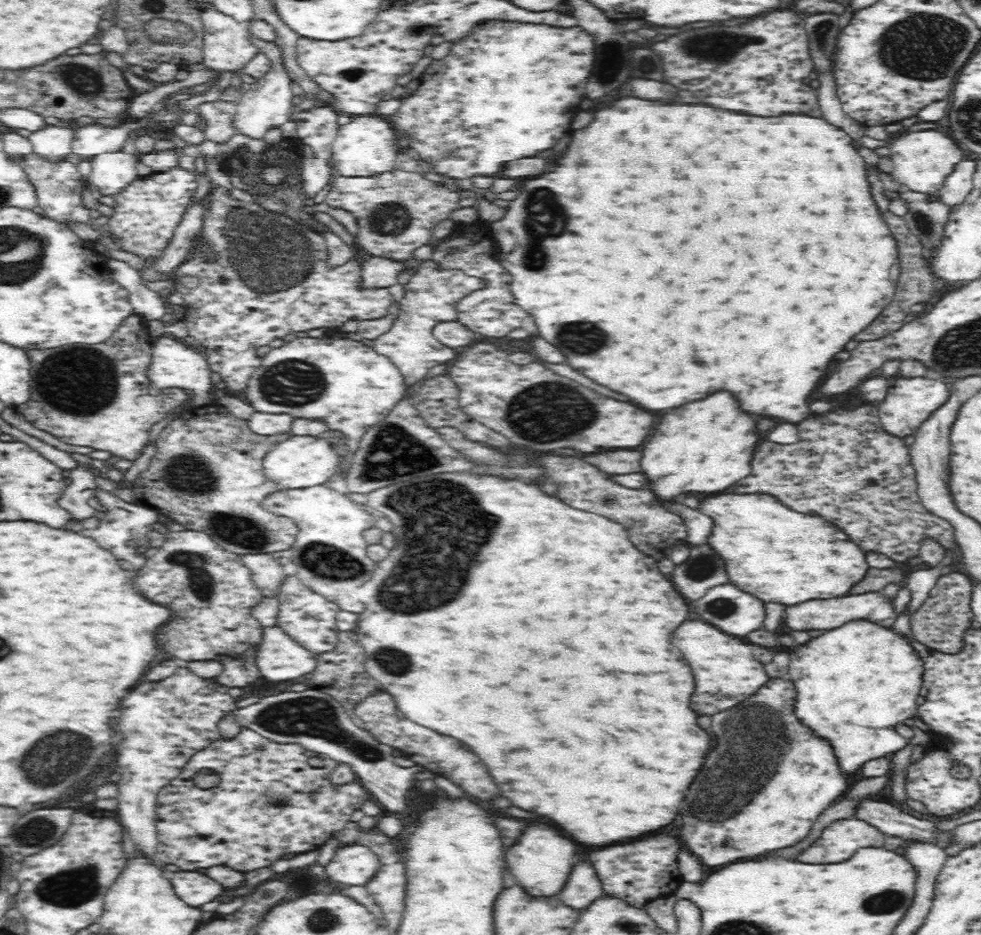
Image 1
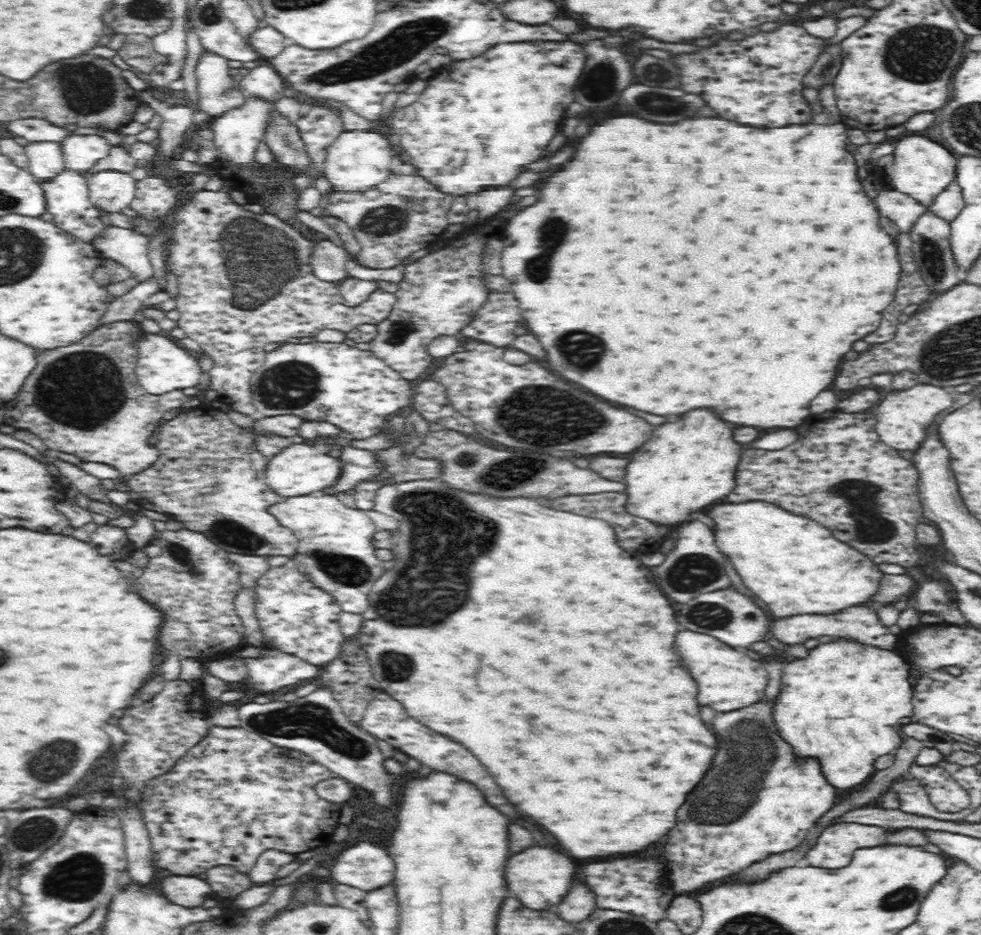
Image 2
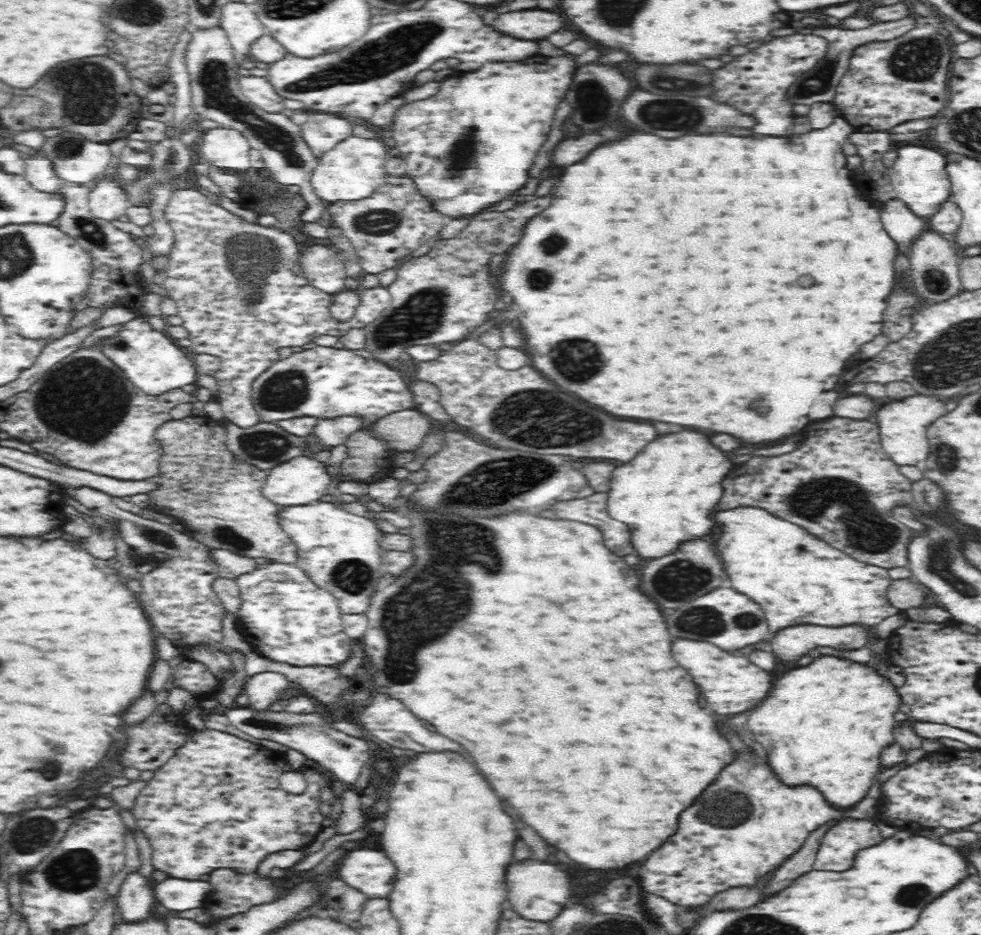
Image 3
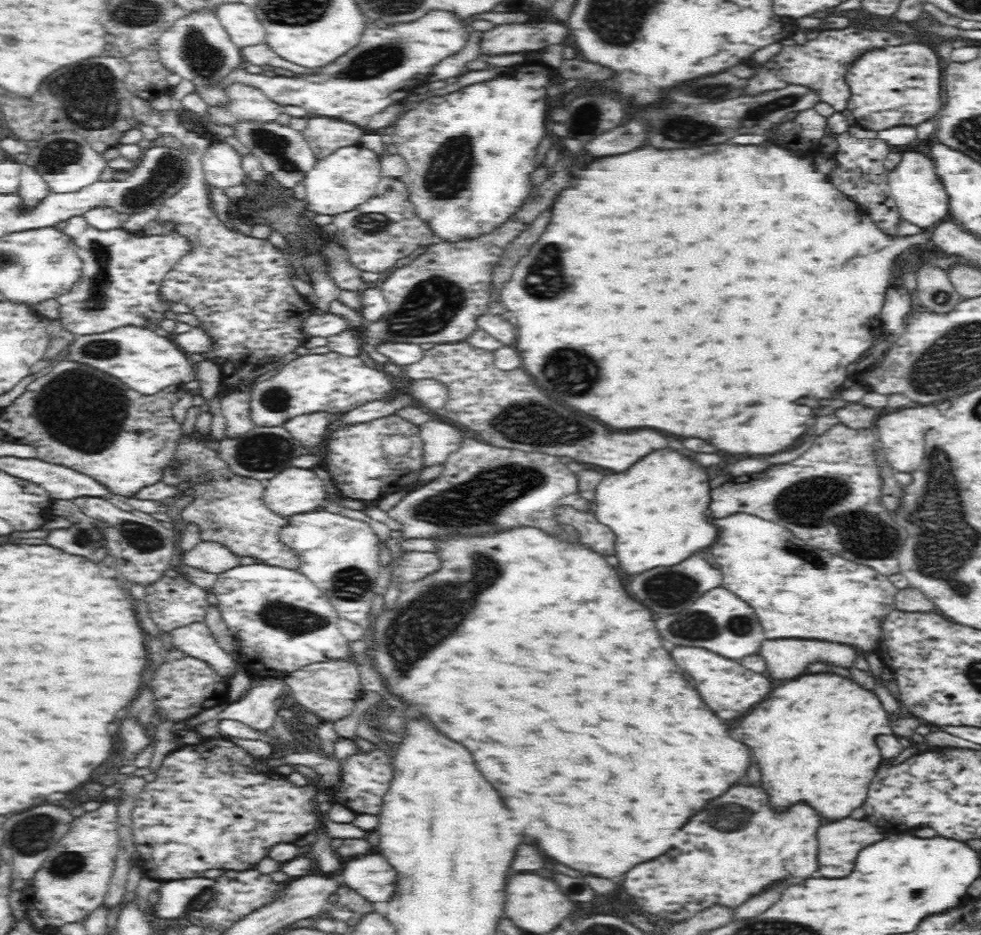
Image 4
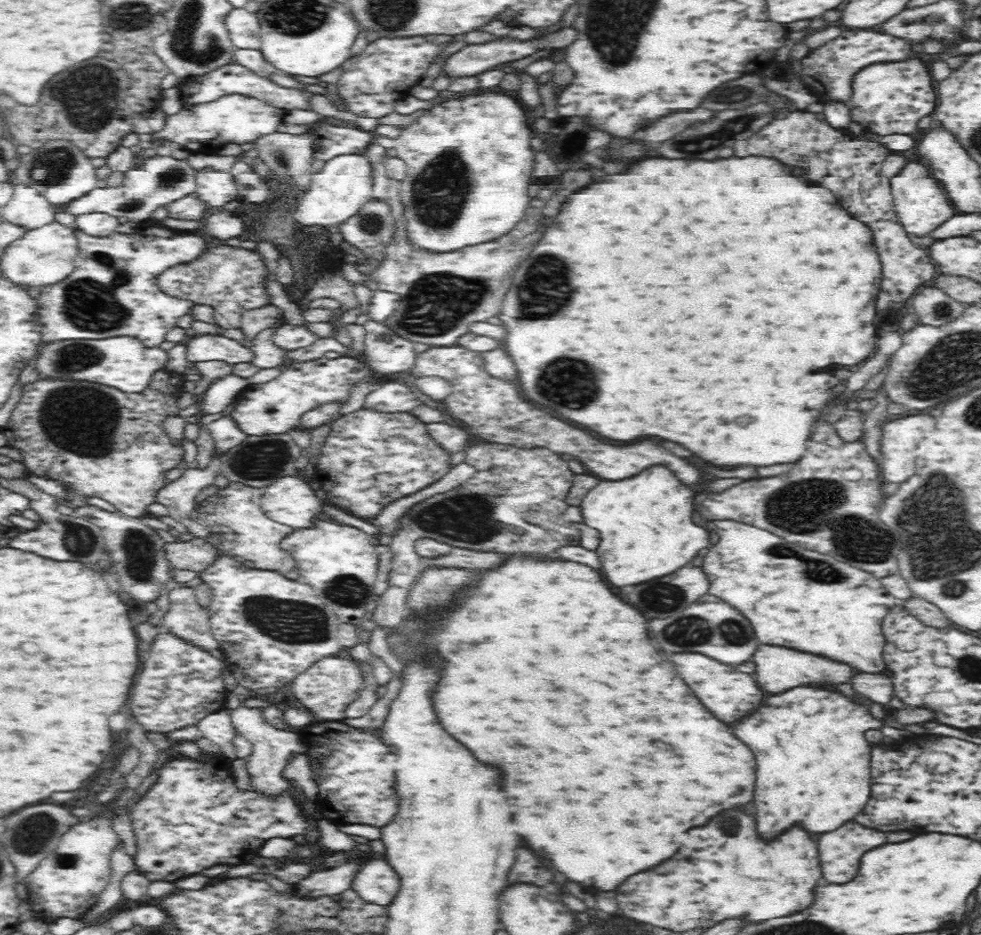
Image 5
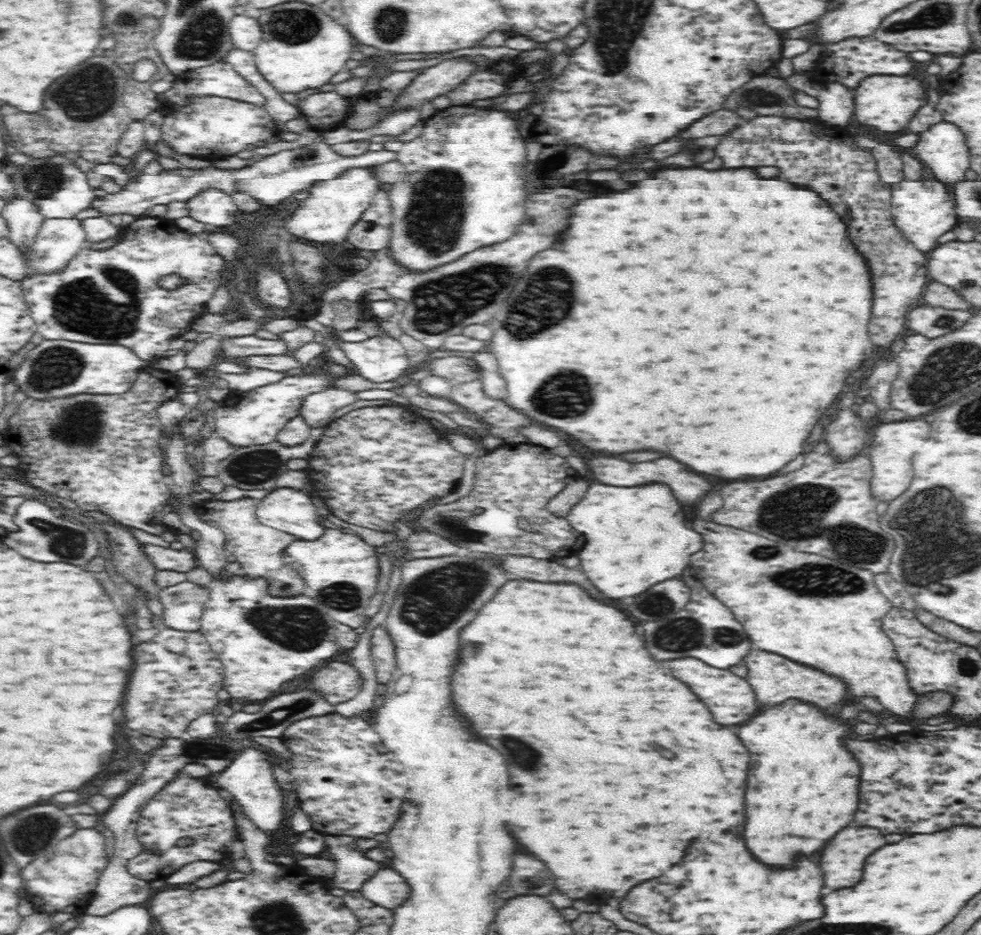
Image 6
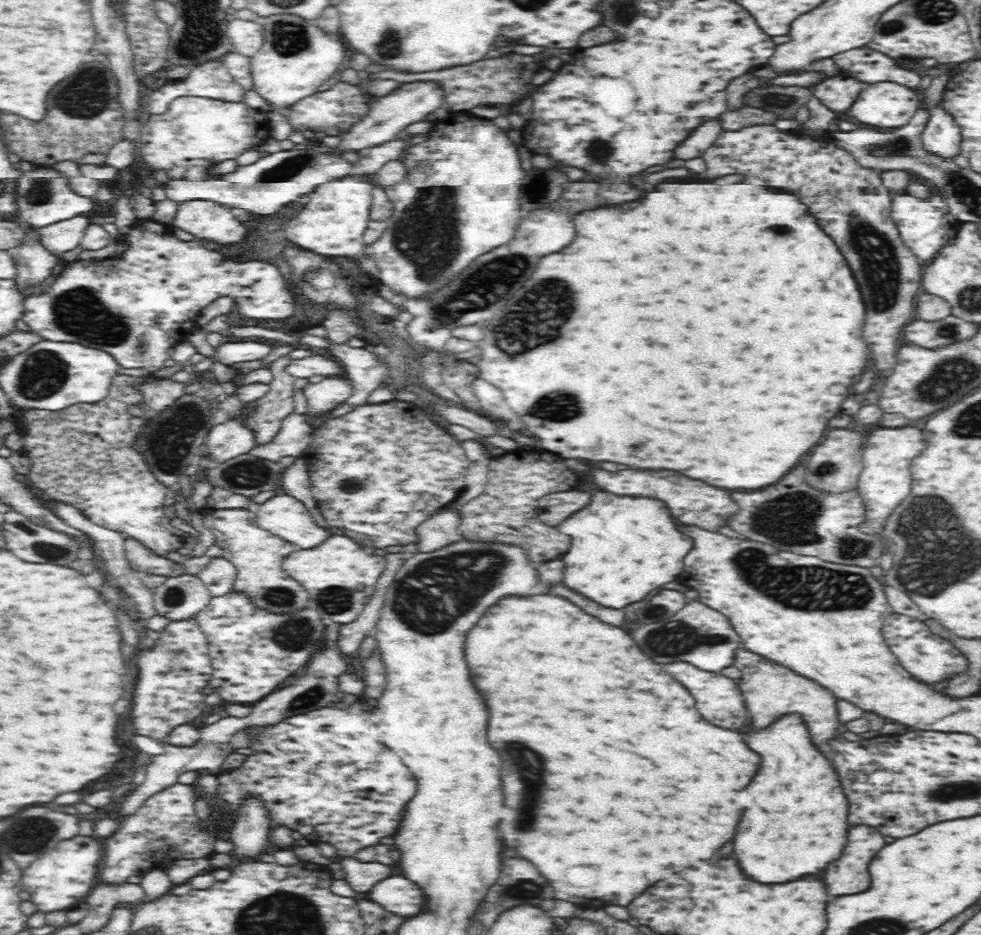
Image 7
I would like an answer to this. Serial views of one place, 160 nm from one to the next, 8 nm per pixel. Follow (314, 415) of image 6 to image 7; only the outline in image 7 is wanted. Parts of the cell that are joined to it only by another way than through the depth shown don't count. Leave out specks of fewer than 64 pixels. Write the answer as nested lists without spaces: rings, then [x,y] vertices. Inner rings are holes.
[[[345,376],[328,377],[304,388],[308,413],[328,412],[352,395],[353,386]]]

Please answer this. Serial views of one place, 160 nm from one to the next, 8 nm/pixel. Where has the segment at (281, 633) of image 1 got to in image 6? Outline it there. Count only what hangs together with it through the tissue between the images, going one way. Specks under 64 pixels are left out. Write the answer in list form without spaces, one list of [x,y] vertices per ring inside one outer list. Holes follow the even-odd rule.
[[[246,748],[232,759],[225,769],[222,769],[218,776],[215,776],[218,789],[225,789],[231,793],[242,814],[254,824],[254,826],[271,834],[280,829],[282,819],[285,816],[283,793],[275,785],[271,777],[272,764],[266,760],[269,751],[264,749]]]

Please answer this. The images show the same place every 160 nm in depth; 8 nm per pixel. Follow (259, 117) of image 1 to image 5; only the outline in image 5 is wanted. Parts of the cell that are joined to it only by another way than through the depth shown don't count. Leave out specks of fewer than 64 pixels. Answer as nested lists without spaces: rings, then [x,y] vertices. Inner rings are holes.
[[[211,166],[197,170],[193,184],[194,191],[200,195],[200,200],[208,204],[210,212],[238,198],[238,185],[232,174],[219,171]]]

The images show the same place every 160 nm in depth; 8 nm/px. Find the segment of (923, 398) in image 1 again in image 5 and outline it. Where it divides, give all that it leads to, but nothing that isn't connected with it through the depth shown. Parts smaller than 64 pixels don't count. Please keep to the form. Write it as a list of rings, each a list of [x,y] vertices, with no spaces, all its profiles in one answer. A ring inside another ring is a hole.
[[[928,414],[906,416],[892,422],[884,422],[881,449],[882,464],[880,466],[885,486],[890,489],[906,482],[917,473],[916,442],[922,440],[922,434],[934,430],[936,418]]]

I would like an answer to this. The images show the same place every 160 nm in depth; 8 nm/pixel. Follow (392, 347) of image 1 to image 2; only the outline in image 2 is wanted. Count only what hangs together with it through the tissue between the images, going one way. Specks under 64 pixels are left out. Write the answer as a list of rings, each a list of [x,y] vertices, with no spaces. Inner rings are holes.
[[[480,234],[480,236],[468,236],[468,238],[460,238],[456,236],[449,240],[446,246],[438,249],[437,251],[428,252],[427,255],[420,258],[418,261],[409,264],[405,267],[405,273],[403,274],[403,279],[398,283],[398,290],[395,292],[395,297],[397,298],[396,304],[393,309],[389,312],[388,318],[385,318],[380,324],[377,324],[377,334],[376,336],[368,342],[368,344],[356,344],[360,350],[368,350],[374,353],[374,356],[381,358],[390,368],[397,370],[402,378],[406,380],[414,380],[419,376],[424,374],[425,370],[431,366],[431,361],[435,359],[435,356],[429,354],[428,345],[436,337],[442,337],[444,334],[449,334],[449,336],[454,336],[458,332],[464,329],[464,326],[468,325],[468,322],[472,321],[472,314],[475,314],[482,308],[484,302],[488,301],[488,288],[482,284],[482,250],[484,250],[484,242],[486,242],[486,234]]]

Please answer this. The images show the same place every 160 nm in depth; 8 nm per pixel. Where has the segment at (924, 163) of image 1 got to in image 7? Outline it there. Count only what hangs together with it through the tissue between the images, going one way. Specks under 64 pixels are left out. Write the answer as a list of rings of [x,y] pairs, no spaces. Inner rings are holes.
[[[936,189],[934,190],[936,196],[930,198],[930,200],[920,200],[910,196],[910,194],[906,194],[904,197],[893,196],[892,200],[893,221],[896,222],[895,225],[900,230],[899,233],[904,244],[912,251],[917,260],[922,262],[922,265],[925,265],[924,262],[928,264],[931,260],[934,260],[940,250],[944,246],[948,246],[950,238],[954,238],[956,232],[958,232],[958,228],[950,224],[950,220],[954,217],[946,206],[944,198],[940,197]]]

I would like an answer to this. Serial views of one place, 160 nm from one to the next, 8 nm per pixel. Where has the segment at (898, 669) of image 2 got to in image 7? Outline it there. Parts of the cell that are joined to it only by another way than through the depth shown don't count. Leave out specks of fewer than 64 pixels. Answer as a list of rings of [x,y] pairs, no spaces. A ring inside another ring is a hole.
[[[790,714],[776,721],[772,730],[758,730],[758,734],[750,734],[746,740],[748,746],[762,756],[762,768],[760,774],[756,774],[756,782],[748,786],[748,792],[756,794],[756,798],[752,806],[744,810],[732,844],[734,858],[742,874],[758,884],[788,884],[804,878],[806,874],[820,874],[826,866],[840,858],[846,846],[848,804],[844,802],[844,794],[840,794],[840,784],[836,782],[836,774],[832,774],[828,760],[808,746],[808,734],[804,734],[807,728],[804,726],[800,716]]]

